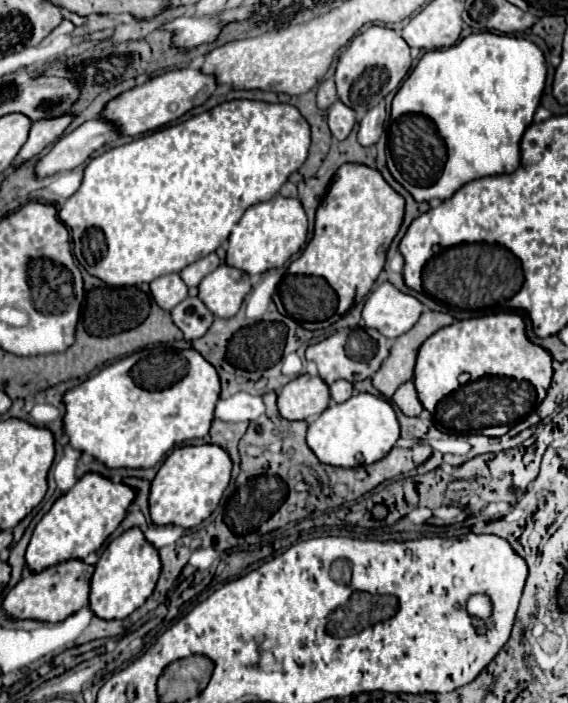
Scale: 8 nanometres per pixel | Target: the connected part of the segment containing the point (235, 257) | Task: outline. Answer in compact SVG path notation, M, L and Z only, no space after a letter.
M276 194L268 202L250 206L240 222L234 226L228 238L228 256L226 264L240 268L248 274L264 274L272 268L282 268L306 242L308 220L298 198L284 198Z

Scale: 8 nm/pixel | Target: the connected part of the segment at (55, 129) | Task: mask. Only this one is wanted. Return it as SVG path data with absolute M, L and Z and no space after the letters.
M70 116L70 118L50 118L46 122L32 122L28 140L22 146L22 150L18 152L18 156L14 158L12 168L20 168L24 162L28 162L36 154L40 154L46 146L52 146L62 136L62 132L70 124L70 120L74 120L74 116Z

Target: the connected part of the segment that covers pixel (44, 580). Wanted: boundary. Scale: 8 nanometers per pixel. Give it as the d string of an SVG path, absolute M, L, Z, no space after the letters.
M68 560L56 566L46 568L44 572L30 574L20 580L2 600L2 608L12 620L42 620L42 622L62 622L70 614L88 606L90 596L90 578L94 566L84 564L82 560Z

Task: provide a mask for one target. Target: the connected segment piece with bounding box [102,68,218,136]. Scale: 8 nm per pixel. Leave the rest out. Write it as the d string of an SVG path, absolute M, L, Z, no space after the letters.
M182 68L182 70L170 70L162 76L156 76L142 86L136 86L118 98L110 100L102 112L104 118L112 120L124 136L138 136L152 130L162 128L164 124L184 116L188 110L202 106L212 92L216 90L218 82L214 74L204 74L200 68Z

